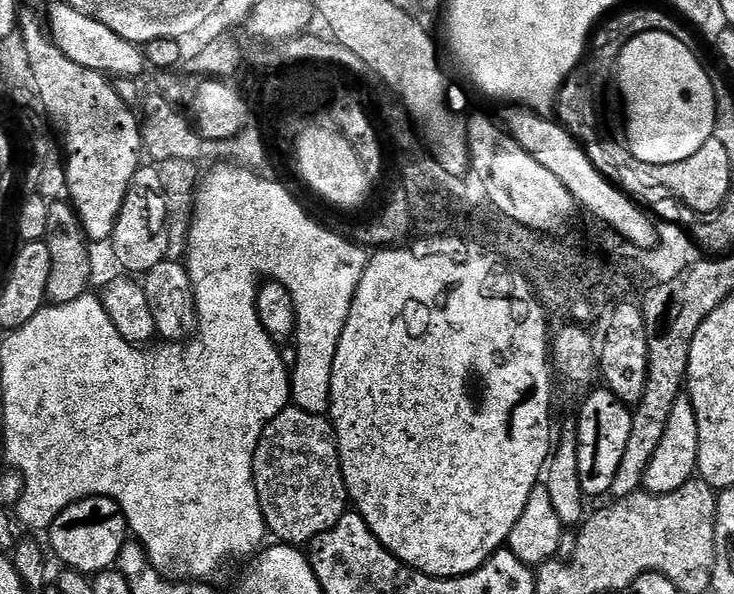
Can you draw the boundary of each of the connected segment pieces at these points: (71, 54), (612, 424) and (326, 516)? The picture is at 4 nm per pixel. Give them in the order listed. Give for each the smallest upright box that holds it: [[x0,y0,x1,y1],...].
[[50,3,146,78],[578,390,633,497],[253,406,350,546]]

